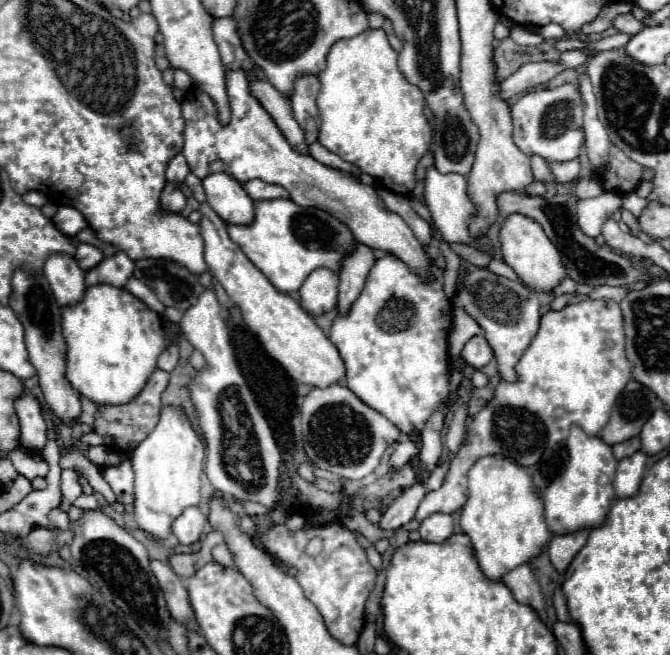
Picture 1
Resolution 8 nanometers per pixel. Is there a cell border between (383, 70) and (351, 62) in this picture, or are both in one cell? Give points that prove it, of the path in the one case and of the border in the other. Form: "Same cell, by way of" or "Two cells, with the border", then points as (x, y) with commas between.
Same cell, by way of (372, 66)

